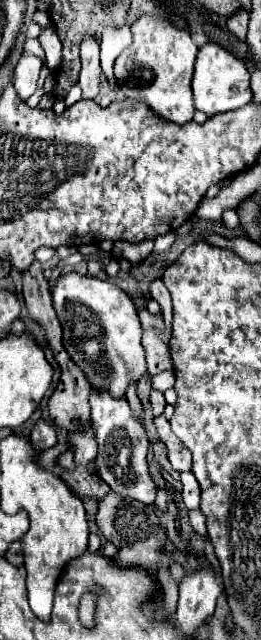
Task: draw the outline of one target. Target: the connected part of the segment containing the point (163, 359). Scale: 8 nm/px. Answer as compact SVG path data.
M155 330L143 332L143 348L145 348L145 358L149 364L151 376L173 368L171 358L169 358L169 346L161 342L159 332L155 332Z

